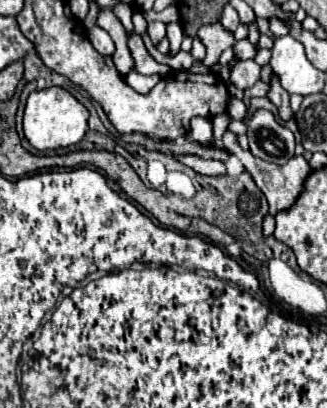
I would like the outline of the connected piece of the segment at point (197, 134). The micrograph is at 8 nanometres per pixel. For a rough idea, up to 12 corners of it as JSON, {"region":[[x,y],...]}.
{"region":[[193,118],[191,136],[195,142],[209,144],[211,120]]}

